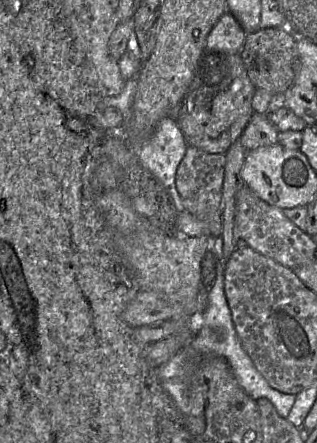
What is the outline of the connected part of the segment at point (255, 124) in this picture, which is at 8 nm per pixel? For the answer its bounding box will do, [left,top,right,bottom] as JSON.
[238,112,279,151]

